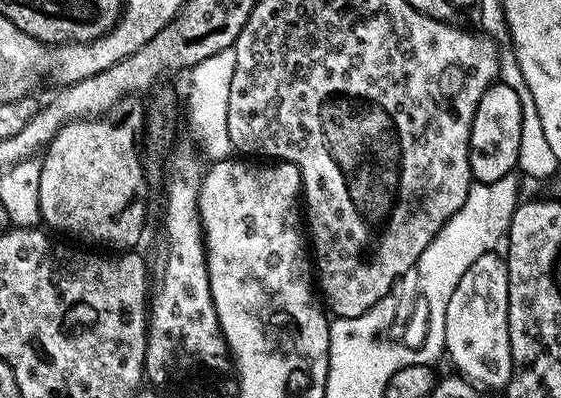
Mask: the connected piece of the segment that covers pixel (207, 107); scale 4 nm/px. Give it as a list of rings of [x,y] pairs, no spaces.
[[[229,47],[205,58],[205,62],[197,62],[197,66],[189,72],[191,85],[187,88],[187,120],[191,123],[192,134],[195,135],[194,143],[202,149],[205,156],[207,151],[206,159],[211,162],[226,160],[233,152],[229,138],[229,90],[227,87],[233,82],[233,70],[236,66],[234,47]]]

